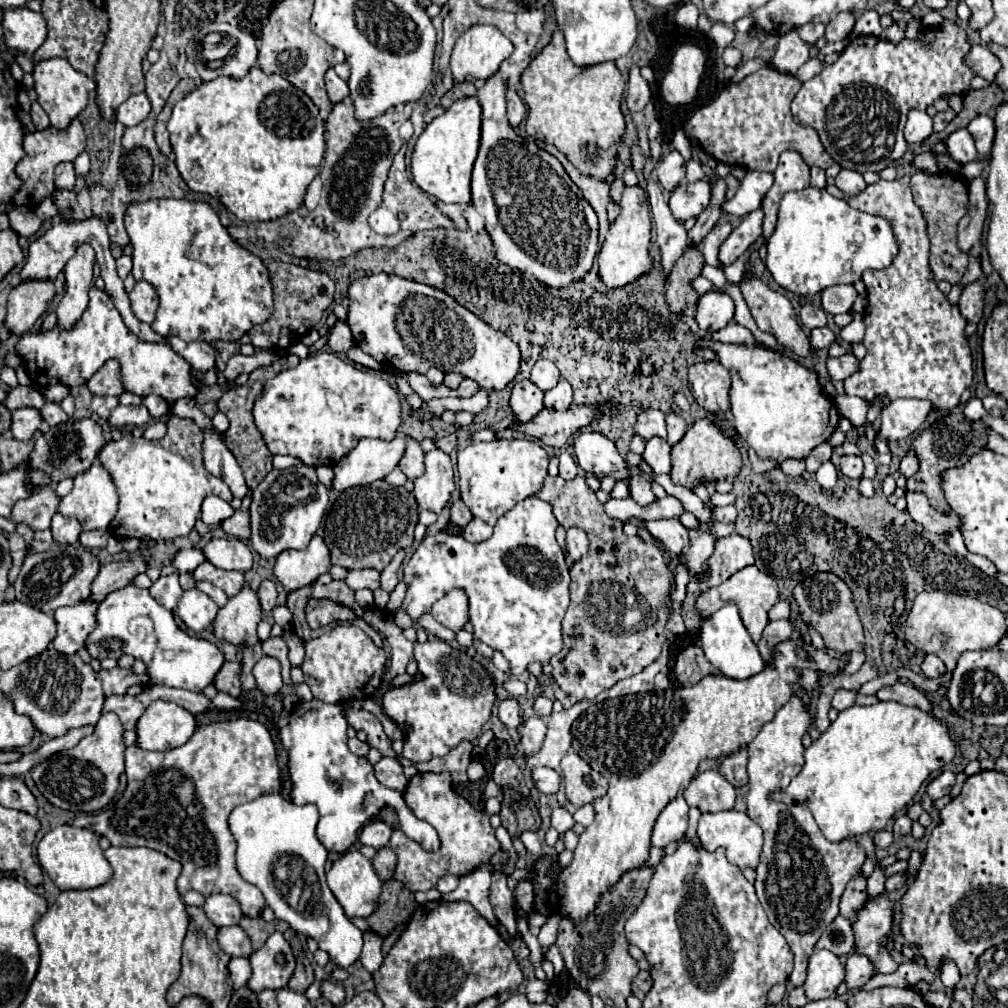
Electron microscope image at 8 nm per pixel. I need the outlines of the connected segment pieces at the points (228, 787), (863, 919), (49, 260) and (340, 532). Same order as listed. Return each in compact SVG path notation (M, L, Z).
M250 718L212 722L198 726L190 740L166 752L148 752L138 746L126 748L126 776L128 786L116 806L102 810L94 816L92 828L100 836L106 836L112 846L148 846L164 852L172 860L182 864L182 874L178 878L178 892L196 890L200 894L230 894L238 900L242 914L248 918L258 918L264 910L262 892L248 884L236 870L236 844L228 828L228 816L234 806L242 802L252 802L256 796L280 794L282 778L276 762L276 746L268 728Z
M886 896L870 898L858 912L858 920L852 924L856 932L856 952L866 954L876 966L878 974L896 972L898 964L884 948L884 940L892 926L892 902Z
M88 218L88 220L82 220L82 222L76 222L76 224L66 224L66 222L56 222L50 230L44 232L44 236L40 236L38 240L34 240L28 248L28 258L26 258L26 264L24 268L20 270L20 280L22 282L32 282L32 280L54 280L58 272L64 270L66 262L74 256L76 252L76 246L78 244L90 244L96 252L96 258L98 258L98 264L100 264L100 270L102 270L102 278L106 282L106 292L110 296L110 300L114 302L114 306L118 308L124 324L142 340L148 340L148 342L160 342L164 340L162 336L158 336L148 324L140 322L132 308L130 308L130 300L128 300L128 292L124 290L124 282L120 280L120 276L116 274L116 262L114 262L114 256L110 254L110 238L108 238L108 232L106 232L106 222L104 220L98 220L98 218Z
M376 480L368 486L356 486L340 492L336 502L330 506L324 522L324 542L330 550L332 564L340 564L346 570L362 570L362 568L374 568L382 572L392 556L400 548L410 548L414 542L414 526L418 522L418 504L412 494L404 494L404 486L390 486L386 480Z

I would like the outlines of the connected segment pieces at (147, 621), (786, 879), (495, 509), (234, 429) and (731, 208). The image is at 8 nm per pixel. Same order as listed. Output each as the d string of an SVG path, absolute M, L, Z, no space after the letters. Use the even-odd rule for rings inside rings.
M128 584L108 594L96 610L96 628L88 634L86 650L92 658L104 660L130 654L146 664L146 674L152 684L164 684L184 688L190 692L202 692L212 684L214 676L224 664L222 650L204 640L188 636L174 622L174 612L160 606L144 588Z
M794 694L776 714L776 718L768 724L764 724L764 728L758 732L758 736L748 744L748 776L750 776L750 794L748 794L748 816L762 828L764 832L764 850L762 850L762 858L760 864L756 868L756 894L758 900L762 902L768 920L772 922L772 926L778 928L778 932L786 938L786 942L790 944L792 952L794 952L794 970L790 974L790 984L792 986L802 986L806 980L806 968L808 968L808 958L814 952L816 942L820 940L824 928L828 928L828 924L838 916L838 902L840 896L848 884L848 880L856 878L856 874L860 874L860 868L866 860L864 848L860 844L856 844L856 840L844 840L844 842L828 842L816 820L812 818L810 810L806 804L784 804L784 802L774 802L770 800L770 792L774 788L784 788L790 784L790 780L802 770L804 766L804 746L802 746L802 736L808 732L810 724L814 722L814 716L810 714L810 710L804 706L804 702ZM788 858L788 868L784 866L784 860Z
M526 438L472 442L458 452L458 472L462 502L476 518L494 526L516 502L534 496L542 488L548 476L548 454L538 442Z
M294 354L282 356L282 358L278 358L272 366L254 370L254 372L250 374L248 384L244 384L244 386L232 386L232 388L226 390L226 392L222 394L222 398L218 400L218 410L224 412L224 414L228 416L228 420L230 420L230 428L228 428L228 432L222 432L222 440L224 440L224 444L230 448L230 452L236 456L240 468L244 470L244 478L246 478L246 484L248 484L250 490L254 490L254 488L262 482L262 478L272 470L272 452L268 452L268 448L266 448L266 444L264 444L264 440L262 440L262 434L260 434L260 430L256 428L254 418L252 418L254 400L256 400L256 396L262 392L262 386L264 386L272 376L276 376L278 372L282 372L282 370L286 370L286 368L294 368L298 362L300 362L300 358L294 356Z
M746 172L736 196L732 200L722 202L722 212L730 212L736 216L746 216L762 206L766 192L770 190L774 176L770 172Z

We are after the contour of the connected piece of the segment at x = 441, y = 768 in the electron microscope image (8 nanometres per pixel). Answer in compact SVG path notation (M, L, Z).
M464 740L456 748L452 748L446 756L432 758L428 762L416 762L414 766L418 772L450 772L452 782L460 784L460 782L468 782L466 768L470 760L472 760L472 744Z

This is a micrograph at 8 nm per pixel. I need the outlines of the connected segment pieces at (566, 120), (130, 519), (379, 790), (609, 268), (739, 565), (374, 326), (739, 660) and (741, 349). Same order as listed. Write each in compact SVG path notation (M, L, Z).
M560 28L554 30L548 46L526 66L520 76L528 116L524 122L526 134L536 142L554 144L566 158L584 174L606 178L614 170L618 140L624 134L626 122L620 112L624 78L614 62L594 64L592 68L576 68L566 54L566 44Z
M172 414L168 418L168 432L158 442L126 436L102 448L98 460L112 476L120 496L118 512L110 522L110 532L116 538L172 540L188 536L206 496L216 494L226 502L232 500L230 488L202 464L202 438L202 430L194 420Z
M322 700L300 702L290 714L288 724L280 730L280 738L284 748L288 750L290 762L290 780L292 780L292 802L294 804L314 804L320 812L320 820L316 826L318 840L330 852L344 852L356 842L356 832L368 824L378 810L390 806L396 810L400 818L400 829L410 840L420 844L428 852L436 852L440 848L440 840L436 830L408 812L402 792L382 786L374 776L374 766L368 758L356 756L348 750L348 720L344 716L344 708L360 708L362 700L346 700L340 704L324 704Z
M640 186L626 188L620 200L620 216L610 224L610 230L604 238L602 250L598 254L598 266L600 266L600 276L606 286L618 288L624 286L644 272L652 268L652 258L648 256L648 246L650 246L650 204L646 198L646 192Z
M730 534L726 538L716 538L714 552L706 560L706 576L700 580L696 574L690 572L690 582L686 592L704 592L712 586L722 584L734 572L742 570L744 566L754 564L754 552L748 538L740 534Z
M370 274L356 278L348 288L348 318L346 324L352 330L354 344L360 346L366 354L376 358L382 364L390 364L394 370L402 372L418 372L424 374L432 364L442 372L460 372L466 378L474 378L484 384L484 390L500 390L520 370L520 350L504 332L494 330L484 320L474 316L470 310L460 306L446 292L436 290L432 286L400 278L396 274Z
M724 606L720 608L712 618L704 620L702 622L702 628L700 628L700 644L702 644L702 650L708 658L708 662L712 666L716 666L724 676L728 678L734 678L734 680L746 680L758 672L762 672L766 668L766 662L762 660L756 644L752 642L752 638L748 636L742 620L740 620L740 614L738 614L738 608L736 606Z
M714 338L698 340L700 348L712 350L720 364L730 370L730 402L736 430L760 458L776 458L778 462L786 458L804 460L814 446L830 438L838 426L838 410L818 386L814 372L774 350L724 344Z

